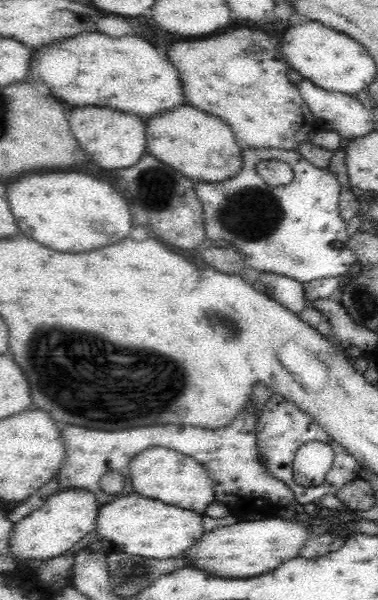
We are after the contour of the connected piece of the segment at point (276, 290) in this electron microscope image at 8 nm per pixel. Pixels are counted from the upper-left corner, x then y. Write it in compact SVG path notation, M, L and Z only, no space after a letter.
M261 273L259 281L272 300L296 314L309 305L304 297L303 283L297 280L274 273Z

